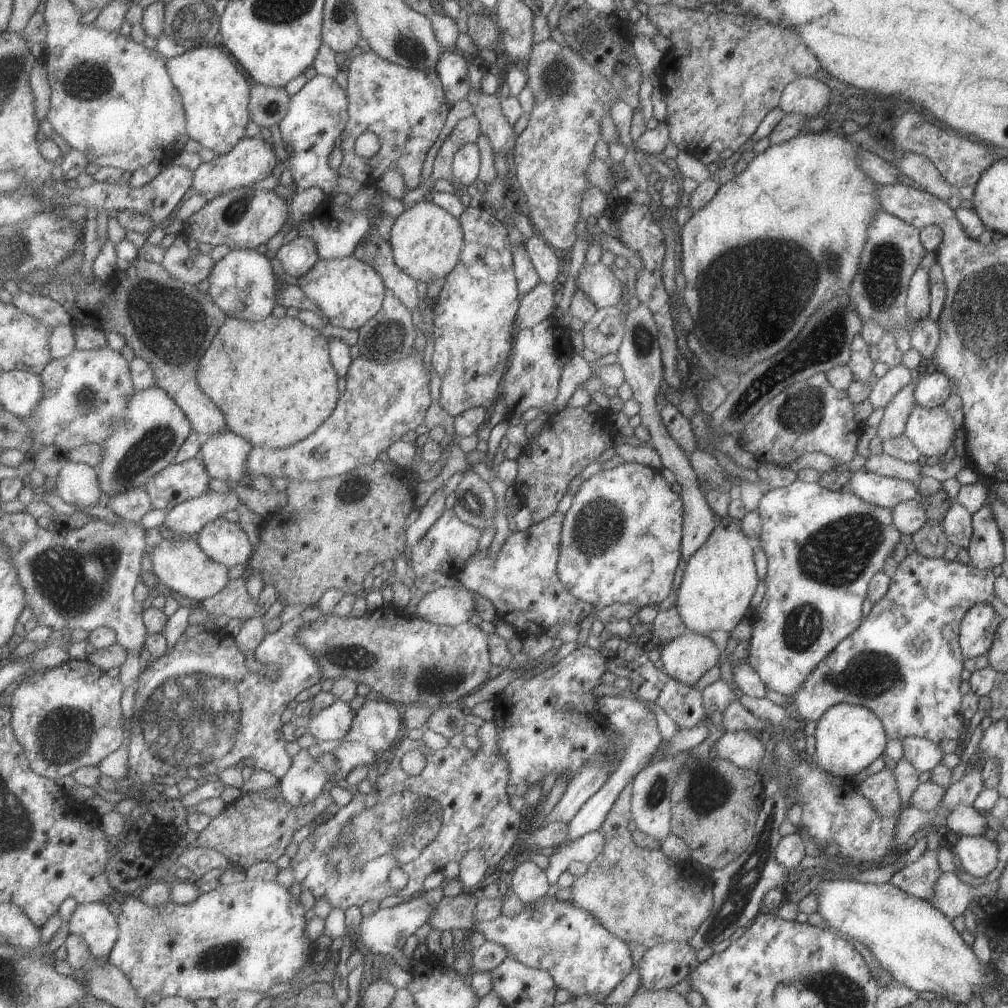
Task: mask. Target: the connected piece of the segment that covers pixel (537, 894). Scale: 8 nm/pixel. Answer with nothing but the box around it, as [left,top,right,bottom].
[510,855,549,904]

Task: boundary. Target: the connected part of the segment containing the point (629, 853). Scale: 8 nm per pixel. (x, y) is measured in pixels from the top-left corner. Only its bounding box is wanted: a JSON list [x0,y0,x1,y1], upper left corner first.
[571,780,714,948]

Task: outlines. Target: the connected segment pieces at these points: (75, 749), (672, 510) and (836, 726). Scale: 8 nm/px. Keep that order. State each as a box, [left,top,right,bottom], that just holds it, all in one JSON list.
[[7,659,125,780],[558,463,683,609],[811,703,887,780]]

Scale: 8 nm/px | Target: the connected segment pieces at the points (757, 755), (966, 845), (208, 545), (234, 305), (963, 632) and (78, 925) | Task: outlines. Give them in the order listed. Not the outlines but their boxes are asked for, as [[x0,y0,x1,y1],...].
[[710,731,765,771],[952,835,999,879],[197,517,253,568],[208,249,279,321],[958,603,1002,658],[68,902,120,958]]

